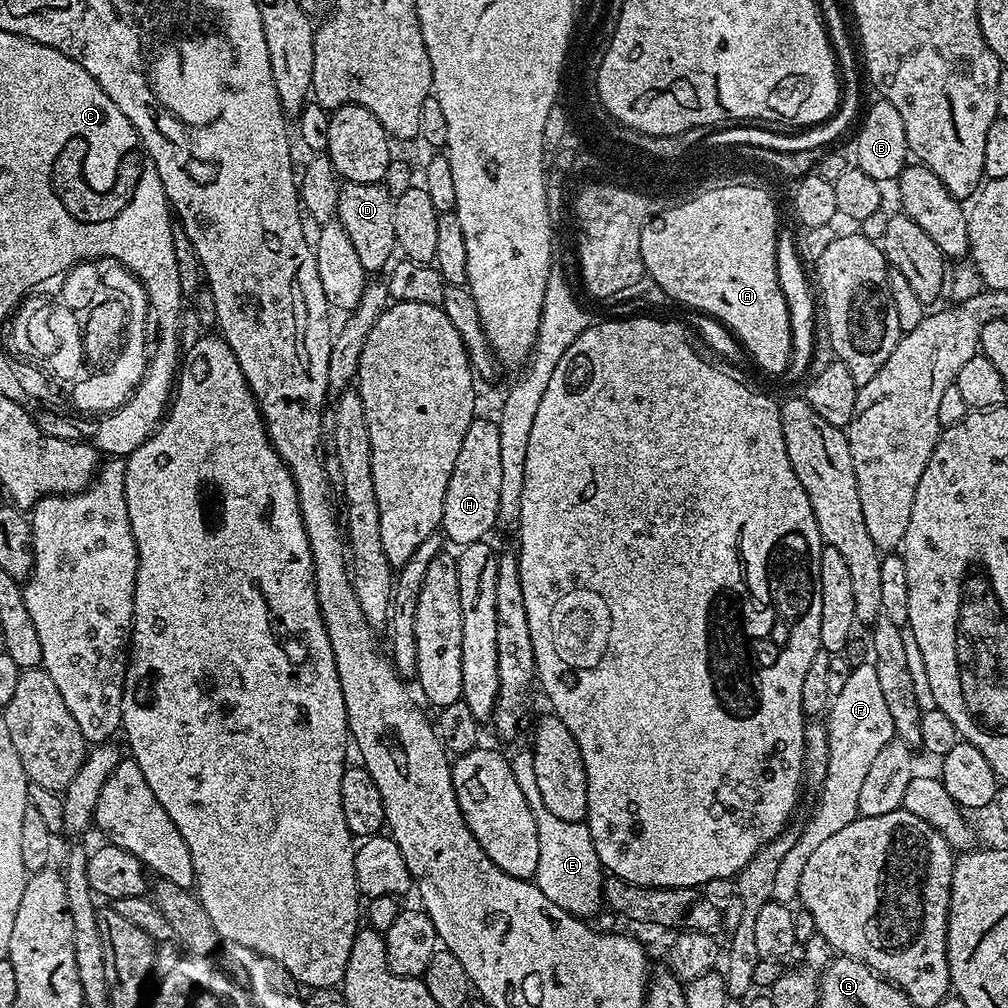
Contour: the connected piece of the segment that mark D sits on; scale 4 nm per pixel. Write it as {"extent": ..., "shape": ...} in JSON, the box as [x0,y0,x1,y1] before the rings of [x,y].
{"extent":[336,183,397,274],"shape":[[[341,183],[336,217],[342,222],[354,250],[358,250],[358,259],[361,260],[365,272],[376,274],[379,273],[376,272],[379,268],[389,267],[393,259],[392,252],[397,251],[394,234],[394,198],[384,188],[383,183]]]}

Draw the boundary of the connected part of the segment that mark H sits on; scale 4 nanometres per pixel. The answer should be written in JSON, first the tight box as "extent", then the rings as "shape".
{"extent":[440,414,502,546],"shape":[[[483,414],[477,415],[466,429],[462,447],[458,449],[458,459],[454,461],[454,471],[446,486],[446,502],[442,506],[440,528],[443,535],[456,546],[473,544],[485,539],[491,528],[497,527],[498,493],[502,490],[502,465],[500,461],[500,439],[496,420],[487,420]]]}

